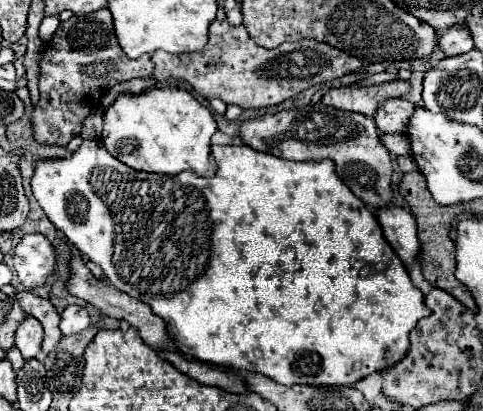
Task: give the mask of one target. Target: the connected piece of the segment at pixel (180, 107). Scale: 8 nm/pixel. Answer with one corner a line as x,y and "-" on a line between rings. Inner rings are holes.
177,87
147,89
137,95
123,93
117,97
105,111
101,141
113,157
137,171
177,175
191,169
201,177
211,177
217,171
211,157
211,135
215,129
213,113
189,91

